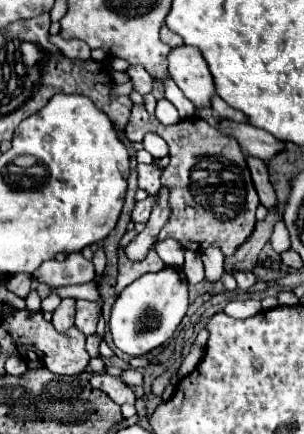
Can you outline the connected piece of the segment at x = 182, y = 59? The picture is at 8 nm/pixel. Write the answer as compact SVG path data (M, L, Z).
M182 45L170 51L168 55L168 71L182 93L196 105L210 105L210 97L214 95L214 81L210 69L202 57L200 49Z

